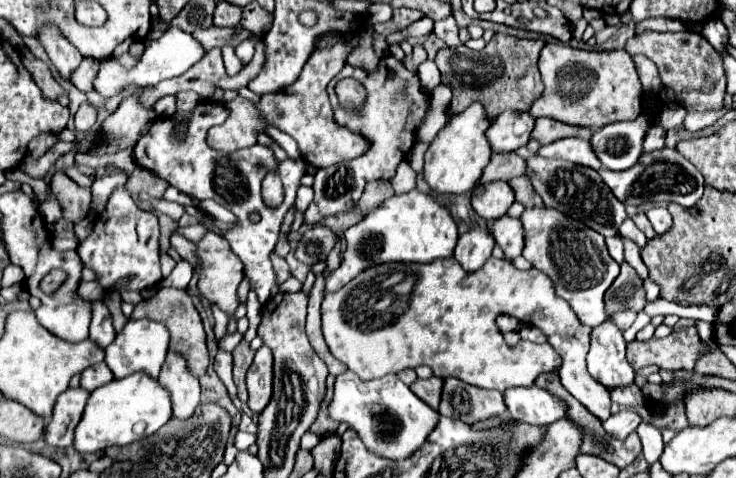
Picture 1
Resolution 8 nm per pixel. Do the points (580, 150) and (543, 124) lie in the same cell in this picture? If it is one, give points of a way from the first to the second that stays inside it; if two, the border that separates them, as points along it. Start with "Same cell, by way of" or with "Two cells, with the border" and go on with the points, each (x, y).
Two cells, with the border (541, 146), (549, 145), (554, 141), (558, 141), (558, 139), (565, 139), (568, 137), (577, 137), (580, 139), (589, 140)

